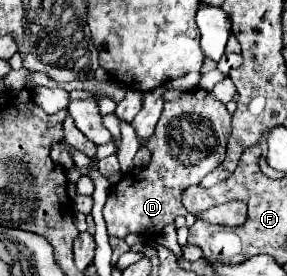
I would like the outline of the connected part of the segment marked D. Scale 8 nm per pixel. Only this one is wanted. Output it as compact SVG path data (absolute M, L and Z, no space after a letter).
M193 89L175 101L167 101L155 133L147 143L153 153L151 163L143 169L131 169L109 189L109 197L103 207L107 233L117 239L125 239L129 233L157 237L165 225L175 221L175 217L187 215L181 205L181 193L187 187L197 185L211 169L215 169L215 165L223 161L229 135L231 115L213 91Z

